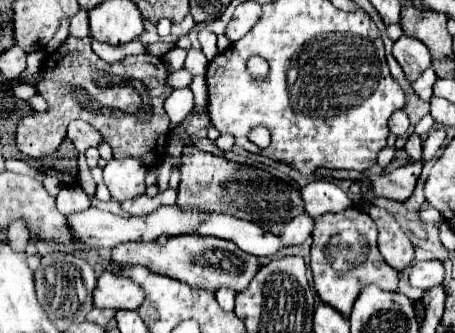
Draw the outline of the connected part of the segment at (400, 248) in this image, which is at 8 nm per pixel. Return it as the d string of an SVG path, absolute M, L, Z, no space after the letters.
M371 205L362 210L373 218L379 228L379 250L385 262L399 272L409 268L413 262L413 246L409 242L409 236L395 222L395 218L387 210L377 206Z

